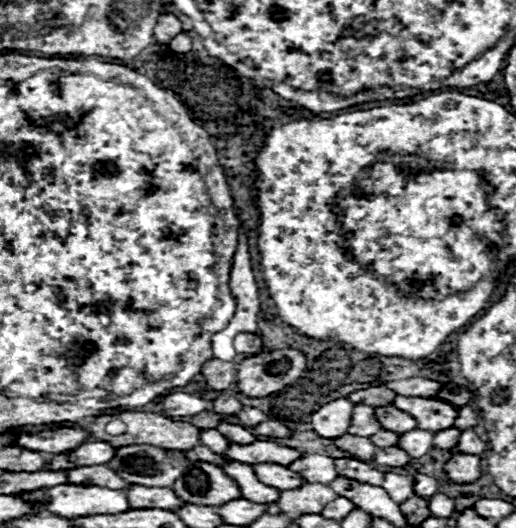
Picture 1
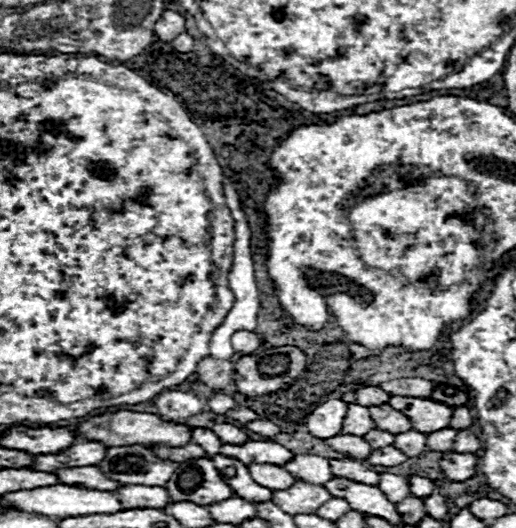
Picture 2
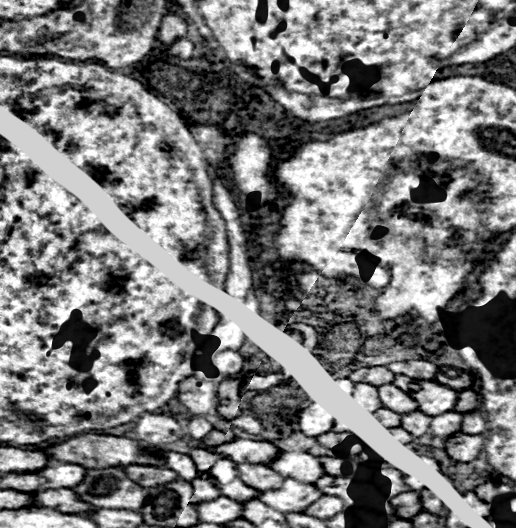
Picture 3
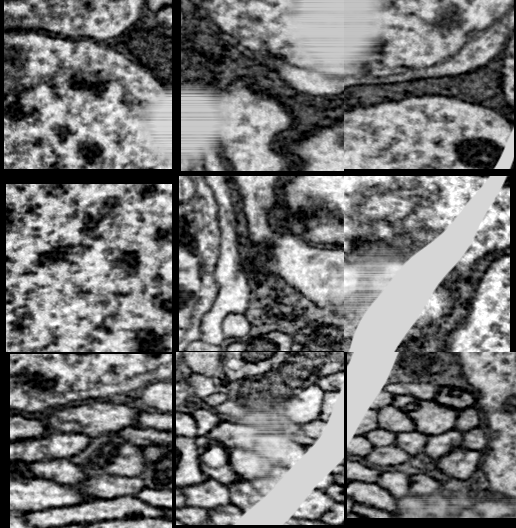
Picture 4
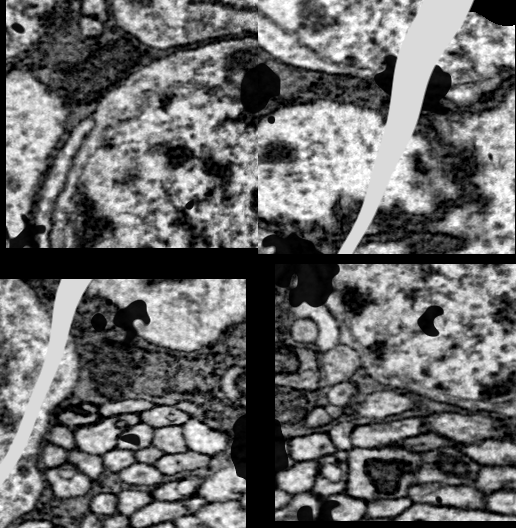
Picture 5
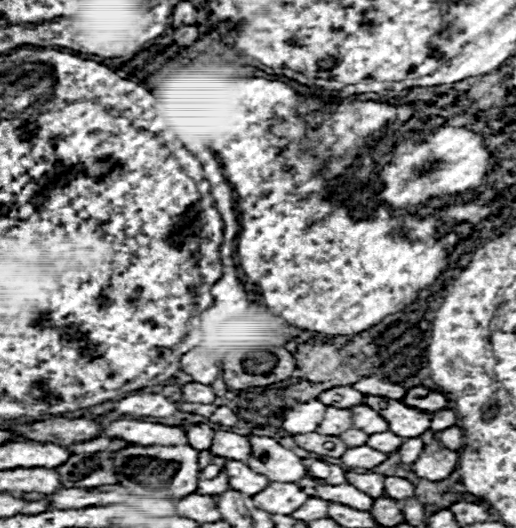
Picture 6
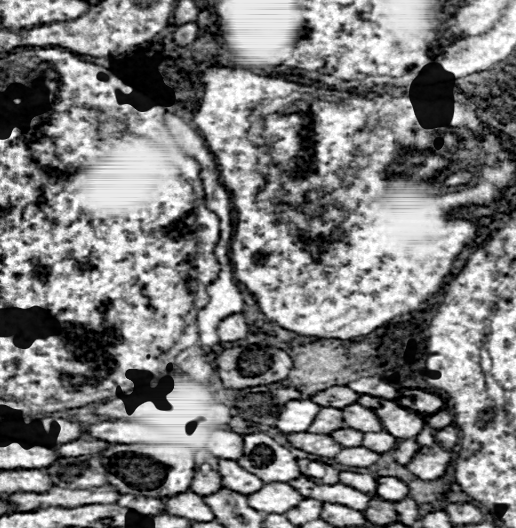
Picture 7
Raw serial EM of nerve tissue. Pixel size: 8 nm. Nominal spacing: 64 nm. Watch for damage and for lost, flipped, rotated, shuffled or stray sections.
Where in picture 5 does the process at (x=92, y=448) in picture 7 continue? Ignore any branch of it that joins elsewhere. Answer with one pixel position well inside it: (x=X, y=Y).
(x=423, y=443)

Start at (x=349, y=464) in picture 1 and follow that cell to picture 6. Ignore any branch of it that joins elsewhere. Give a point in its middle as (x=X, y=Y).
(x=338, y=477)

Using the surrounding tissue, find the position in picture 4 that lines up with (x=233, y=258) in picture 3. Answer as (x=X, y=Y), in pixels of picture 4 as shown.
(x=226, y=236)

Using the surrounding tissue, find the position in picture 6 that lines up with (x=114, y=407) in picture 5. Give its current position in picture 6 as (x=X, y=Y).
(x=396, y=389)

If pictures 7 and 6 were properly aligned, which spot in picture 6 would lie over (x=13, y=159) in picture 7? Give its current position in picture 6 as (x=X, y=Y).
(x=13, y=159)

